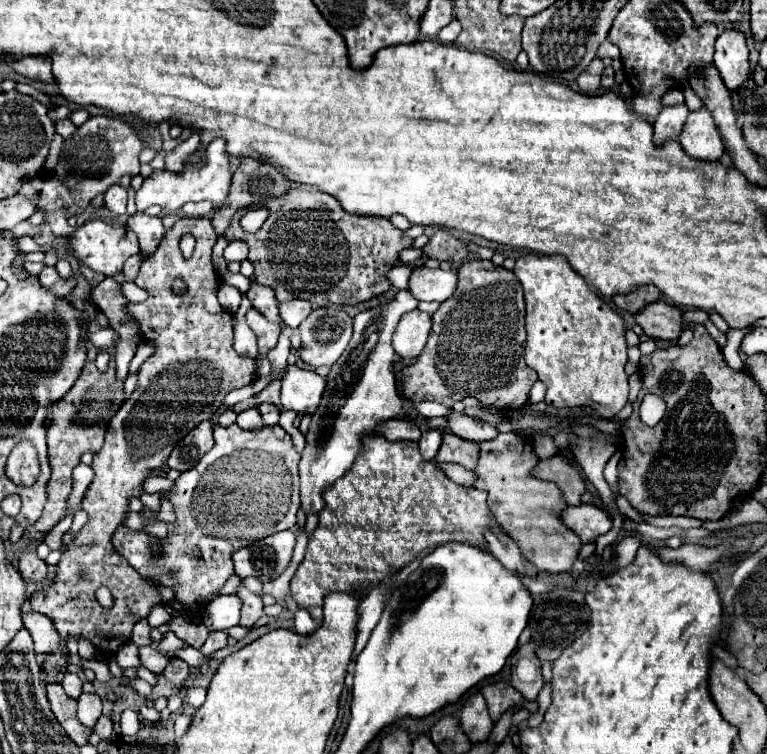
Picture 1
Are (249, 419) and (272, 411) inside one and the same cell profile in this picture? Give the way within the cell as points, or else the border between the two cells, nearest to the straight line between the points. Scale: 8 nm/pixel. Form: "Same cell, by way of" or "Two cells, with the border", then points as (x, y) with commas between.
Two cells, with the border (257, 408), (258, 412), (260, 412), (260, 416), (262, 417), (262, 422), (264, 423), (264, 426)

